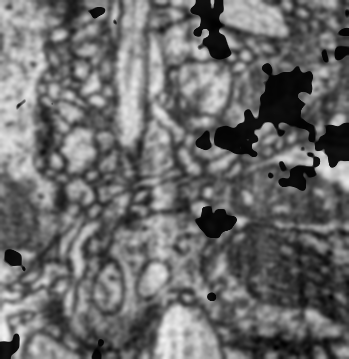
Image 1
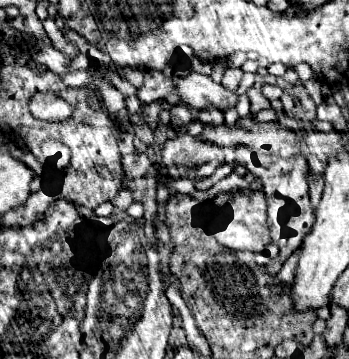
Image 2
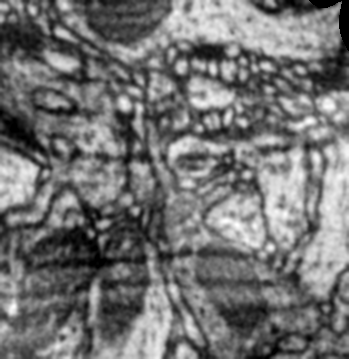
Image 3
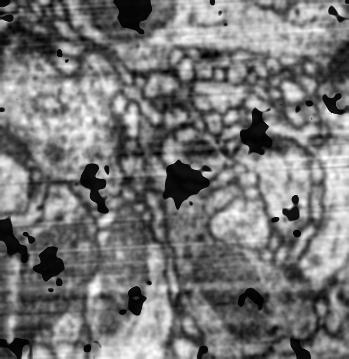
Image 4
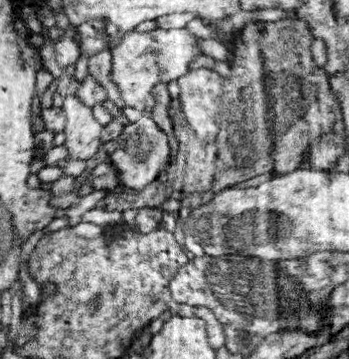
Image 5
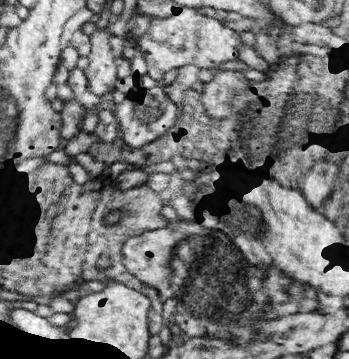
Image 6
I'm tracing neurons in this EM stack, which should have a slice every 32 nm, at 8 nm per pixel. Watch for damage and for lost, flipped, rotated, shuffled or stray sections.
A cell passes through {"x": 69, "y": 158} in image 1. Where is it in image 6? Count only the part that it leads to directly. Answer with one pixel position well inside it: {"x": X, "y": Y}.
{"x": 101, "y": 71}

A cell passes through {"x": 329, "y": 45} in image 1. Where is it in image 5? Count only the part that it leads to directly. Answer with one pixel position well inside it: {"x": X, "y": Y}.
{"x": 320, "y": 51}

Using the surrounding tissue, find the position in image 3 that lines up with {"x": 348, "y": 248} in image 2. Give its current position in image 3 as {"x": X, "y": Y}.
{"x": 346, "y": 254}

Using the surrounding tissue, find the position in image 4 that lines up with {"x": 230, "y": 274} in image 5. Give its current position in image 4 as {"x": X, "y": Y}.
{"x": 75, "y": 248}

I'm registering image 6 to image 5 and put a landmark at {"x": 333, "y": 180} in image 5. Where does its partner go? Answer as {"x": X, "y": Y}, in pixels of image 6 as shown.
{"x": 318, "y": 223}

